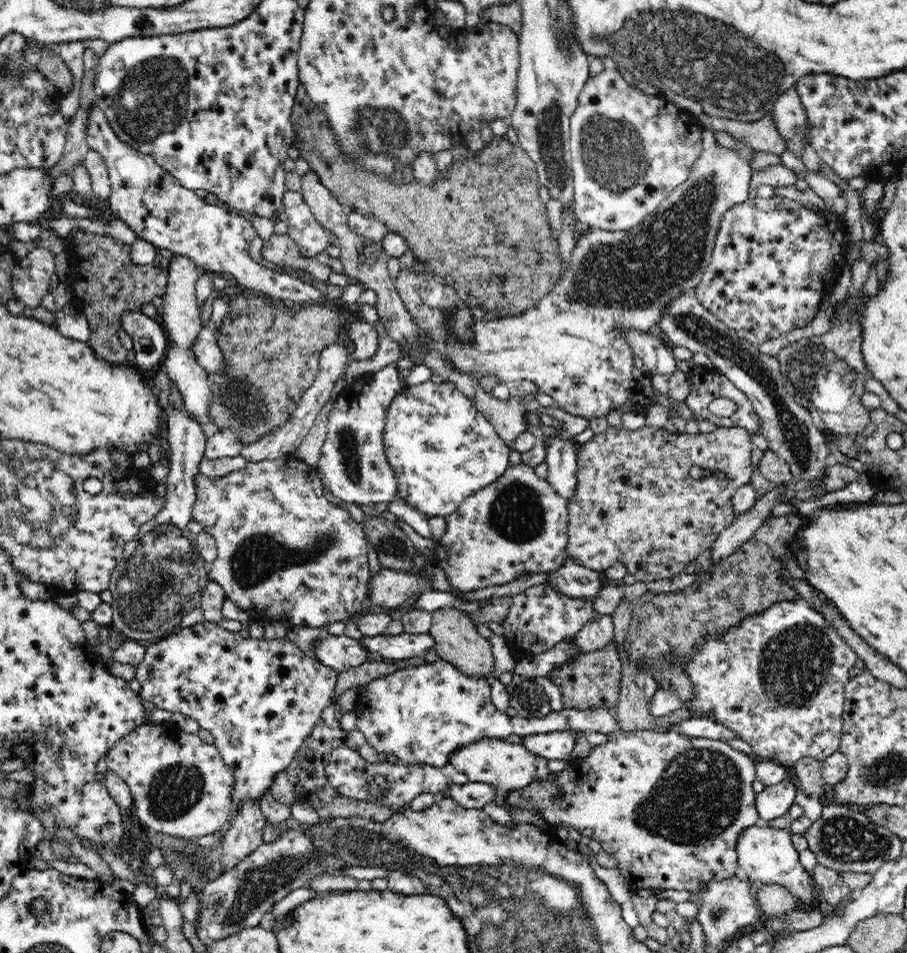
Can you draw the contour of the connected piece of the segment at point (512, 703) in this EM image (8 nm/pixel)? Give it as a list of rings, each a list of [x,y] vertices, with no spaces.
[[[514,672],[511,684],[506,685],[510,695],[509,706],[518,711],[517,717],[542,718],[551,712],[550,699],[544,688],[533,678]]]

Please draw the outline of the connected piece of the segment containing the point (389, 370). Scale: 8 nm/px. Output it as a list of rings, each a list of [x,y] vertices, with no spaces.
[[[388,364],[379,372],[366,374],[364,377],[352,378],[339,392],[335,399],[333,409],[328,414],[328,433],[321,447],[321,456],[316,465],[317,478],[322,486],[328,488],[332,495],[344,502],[352,502],[369,510],[378,502],[390,503],[397,498],[397,482],[384,454],[384,426],[385,413],[396,395],[402,391],[399,378],[400,370],[392,364]]]

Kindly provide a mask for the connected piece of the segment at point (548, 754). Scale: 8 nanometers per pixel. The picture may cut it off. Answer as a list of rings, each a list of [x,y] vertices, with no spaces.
[[[565,729],[564,731],[535,734],[530,737],[521,737],[521,744],[524,745],[524,748],[528,749],[528,752],[531,752],[534,756],[540,756],[540,758],[547,758],[547,760],[571,760],[570,754],[572,754],[573,746],[576,744],[576,733],[581,734],[582,732],[575,732],[574,729]]]

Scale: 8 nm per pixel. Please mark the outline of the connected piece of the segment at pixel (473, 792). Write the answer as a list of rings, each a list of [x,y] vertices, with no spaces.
[[[470,782],[468,784],[451,783],[446,792],[442,792],[438,798],[450,797],[458,801],[460,806],[473,809],[482,809],[486,804],[495,802],[496,794],[499,791],[496,787],[489,786],[488,783]]]

